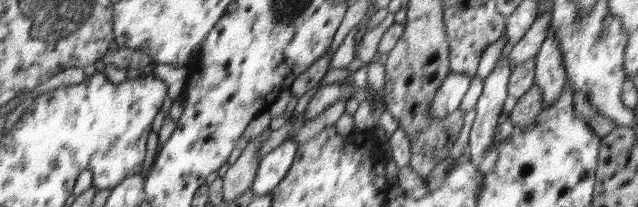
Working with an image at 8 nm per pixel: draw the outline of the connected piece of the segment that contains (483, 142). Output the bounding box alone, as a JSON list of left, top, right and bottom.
[467,54,511,167]

